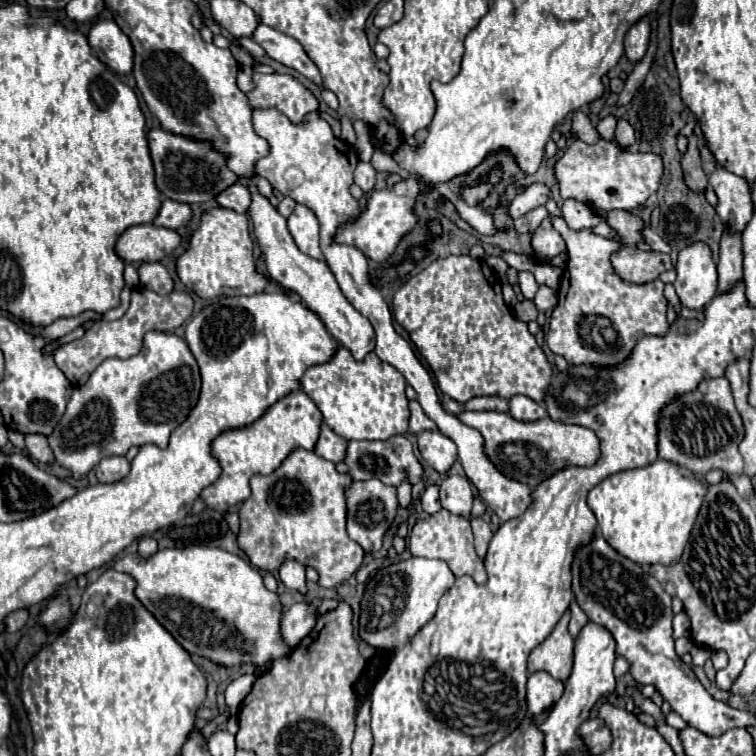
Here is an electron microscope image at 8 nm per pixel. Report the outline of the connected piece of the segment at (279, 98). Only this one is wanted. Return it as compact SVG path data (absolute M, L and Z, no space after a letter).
M254 73L254 89L246 97L252 109L278 109L296 125L320 107L310 89L292 75L282 73Z

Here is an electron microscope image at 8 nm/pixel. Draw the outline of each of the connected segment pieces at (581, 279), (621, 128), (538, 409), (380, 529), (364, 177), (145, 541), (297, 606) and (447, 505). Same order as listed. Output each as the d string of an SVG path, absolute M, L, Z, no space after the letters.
M552 217L554 227L560 231L568 245L568 263L564 269L564 277L560 281L558 289L558 305L552 311L550 327L546 343L554 355L562 355L570 365L592 365L592 367L616 367L618 363L626 361L636 347L636 343L646 335L664 337L670 329L670 323L666 319L666 299L664 299L664 283L660 279L654 279L650 283L632 283L622 279L610 257L618 249L622 249L620 241L606 239L596 235L592 229L580 229L574 231L566 225L564 219Z
M618 119L614 141L618 145L634 145L636 143L636 131L634 131L634 127L626 119Z
M514 395L510 399L510 411L508 413L518 421L538 421L538 419L544 419L548 415L544 405L536 403L534 399L530 399L526 395Z
M378 479L354 481L348 489L348 535L366 551L374 553L382 547L382 537L390 527L398 509L396 487L388 487Z
M358 163L358 167L356 167L356 171L354 171L354 183L364 191L364 193L368 193L368 191L372 191L374 189L374 185L376 185L376 171L372 169L372 165L370 163Z
M142 537L140 541L138 541L138 553L142 555L142 557L150 557L152 553L156 553L158 551L158 545L156 545L156 540L152 537Z
M294 603L280 621L280 637L284 645L288 647L298 645L312 631L316 617L318 617L318 611L308 603Z
M448 475L440 483L440 503L444 509L448 509L454 515L470 517L472 509L472 487L470 481L462 475Z

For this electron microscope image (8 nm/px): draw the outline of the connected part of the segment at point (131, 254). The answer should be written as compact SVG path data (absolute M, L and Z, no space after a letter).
M152 223L128 227L118 243L116 253L128 263L160 261L180 245L180 235L174 229L156 227Z

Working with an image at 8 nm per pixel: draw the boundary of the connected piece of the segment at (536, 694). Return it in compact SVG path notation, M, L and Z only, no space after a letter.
M536 671L528 677L528 711L540 715L550 709L564 693L564 683L544 671Z

